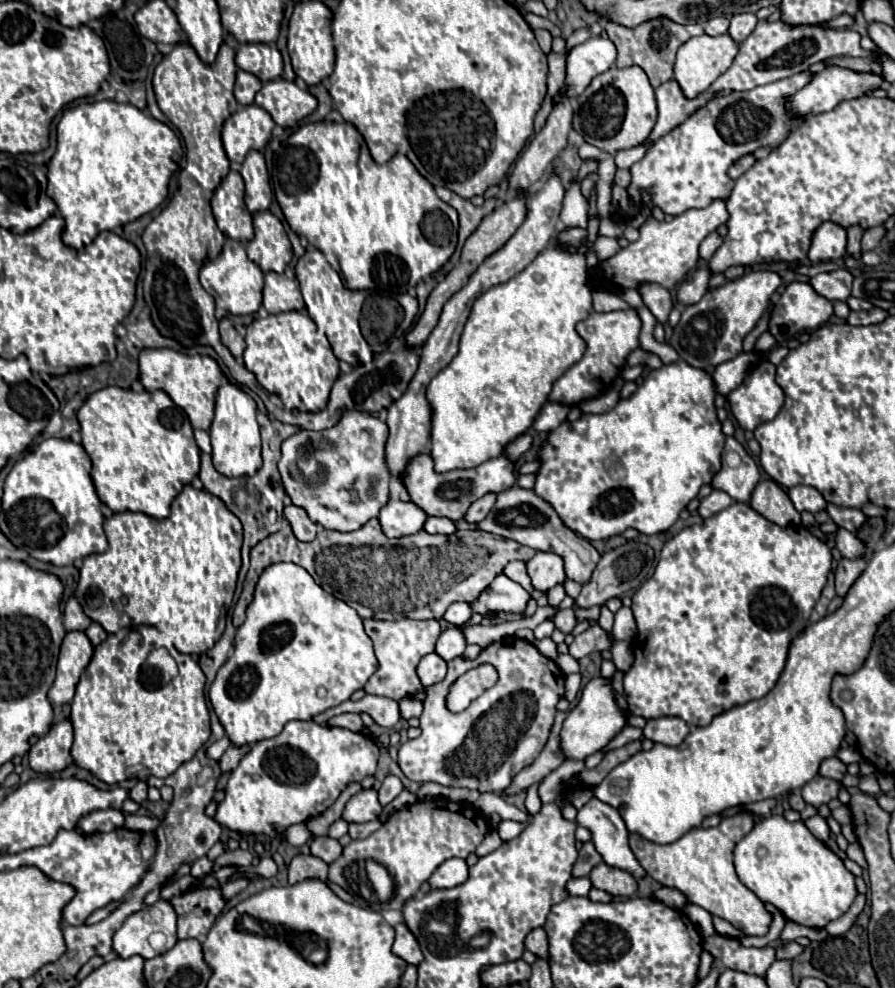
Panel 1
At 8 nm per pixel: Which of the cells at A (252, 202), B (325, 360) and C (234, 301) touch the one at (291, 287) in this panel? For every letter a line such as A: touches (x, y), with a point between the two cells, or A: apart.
A: apart
B: touches (289, 310)
C: touches (262, 289)

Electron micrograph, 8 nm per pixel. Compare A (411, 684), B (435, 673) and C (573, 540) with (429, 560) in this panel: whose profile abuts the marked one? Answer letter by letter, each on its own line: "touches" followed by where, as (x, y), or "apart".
A: touches (403, 618)
B: apart
C: touches (508, 538)

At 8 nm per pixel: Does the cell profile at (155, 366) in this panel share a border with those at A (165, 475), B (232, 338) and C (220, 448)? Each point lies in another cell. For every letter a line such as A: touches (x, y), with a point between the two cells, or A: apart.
A: touches (174, 402)
B: apart
C: touches (214, 405)

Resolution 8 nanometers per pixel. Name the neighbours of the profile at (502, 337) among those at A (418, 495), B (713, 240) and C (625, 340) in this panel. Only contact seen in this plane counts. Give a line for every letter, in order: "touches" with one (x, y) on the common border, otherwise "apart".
A: touches (457, 468)
B: apart
C: touches (577, 360)

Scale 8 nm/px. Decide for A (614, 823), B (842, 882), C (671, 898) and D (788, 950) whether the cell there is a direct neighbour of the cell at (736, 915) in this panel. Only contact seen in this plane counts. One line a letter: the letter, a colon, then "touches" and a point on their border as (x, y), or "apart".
A: touches (634, 854)
B: touches (736, 871)
C: touches (676, 890)
D: apart

